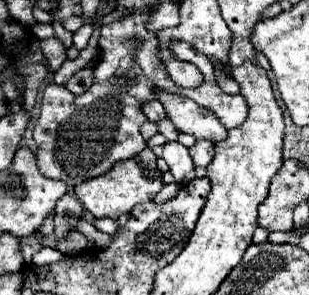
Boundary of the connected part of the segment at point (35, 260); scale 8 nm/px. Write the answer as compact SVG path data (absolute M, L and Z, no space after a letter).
M39 249L33 257L31 257L31 263L33 265L49 265L49 263L55 263L55 261L61 261L61 253L55 251L55 249Z

